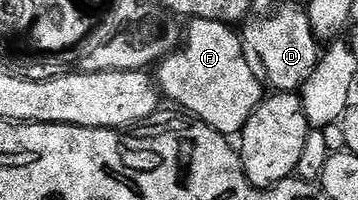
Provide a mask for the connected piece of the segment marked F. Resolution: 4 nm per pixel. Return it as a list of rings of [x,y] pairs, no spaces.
[[[200,19],[194,20],[190,25],[193,26],[187,29],[183,47],[170,53],[156,66],[156,69],[158,69],[157,73],[155,72],[155,80],[160,92],[168,100],[170,97],[175,104],[182,105],[189,113],[194,113],[197,116],[194,118],[198,122],[207,124],[220,133],[233,135],[237,128],[238,132],[243,123],[252,118],[253,112],[261,104],[263,100],[261,81],[253,74],[253,69],[249,66],[250,58],[247,56],[246,47],[239,36],[238,30],[233,30],[236,28],[230,27],[223,21],[203,21]]]

